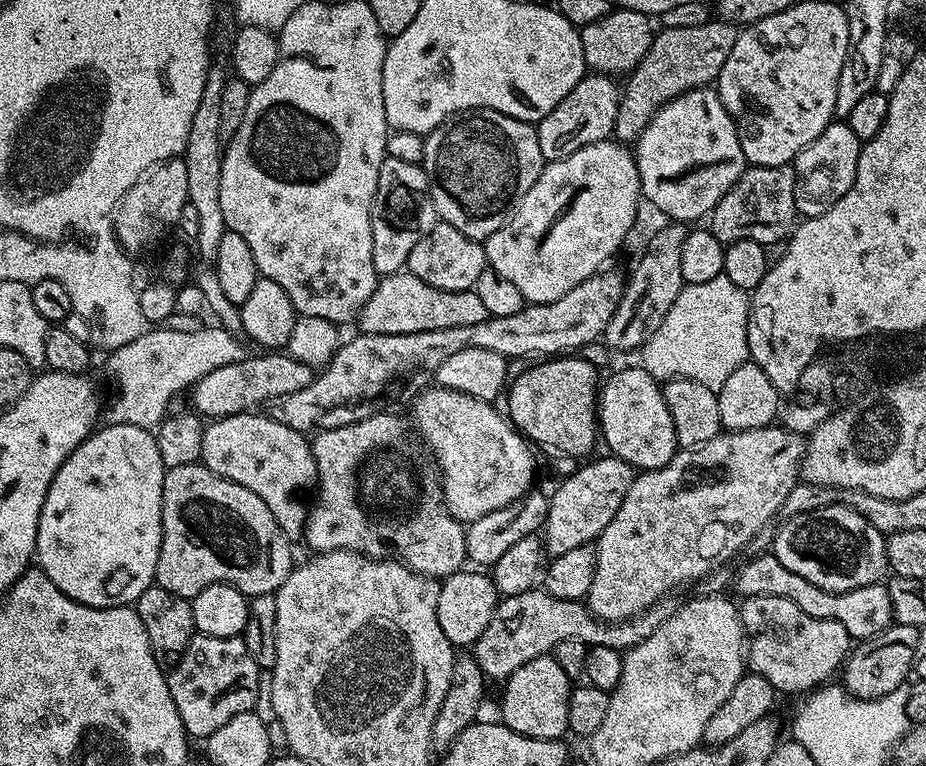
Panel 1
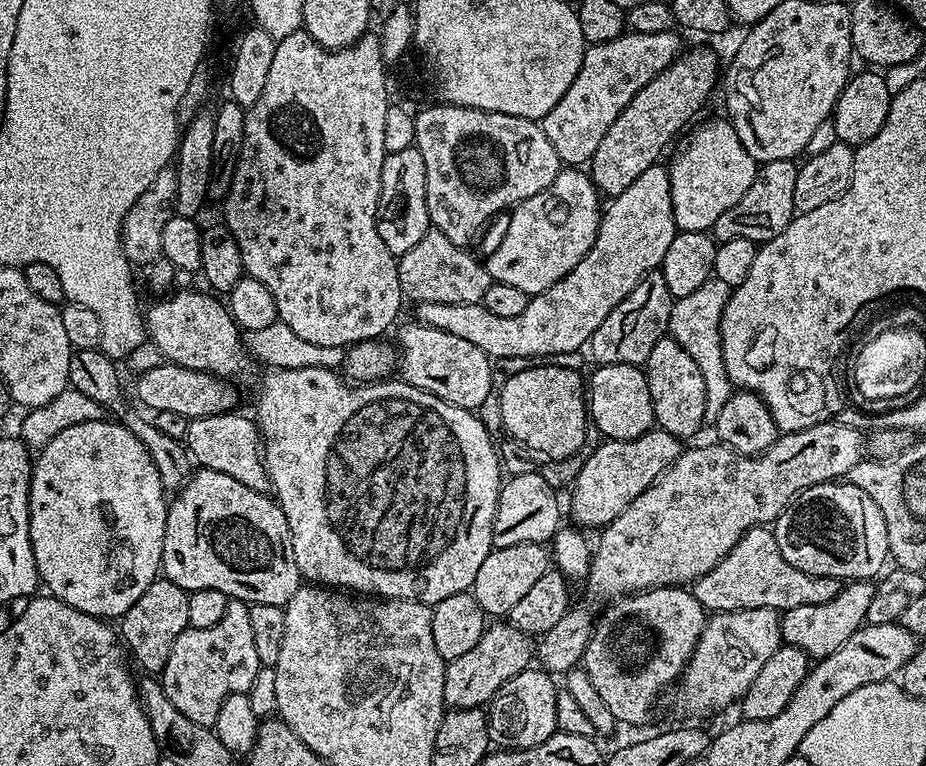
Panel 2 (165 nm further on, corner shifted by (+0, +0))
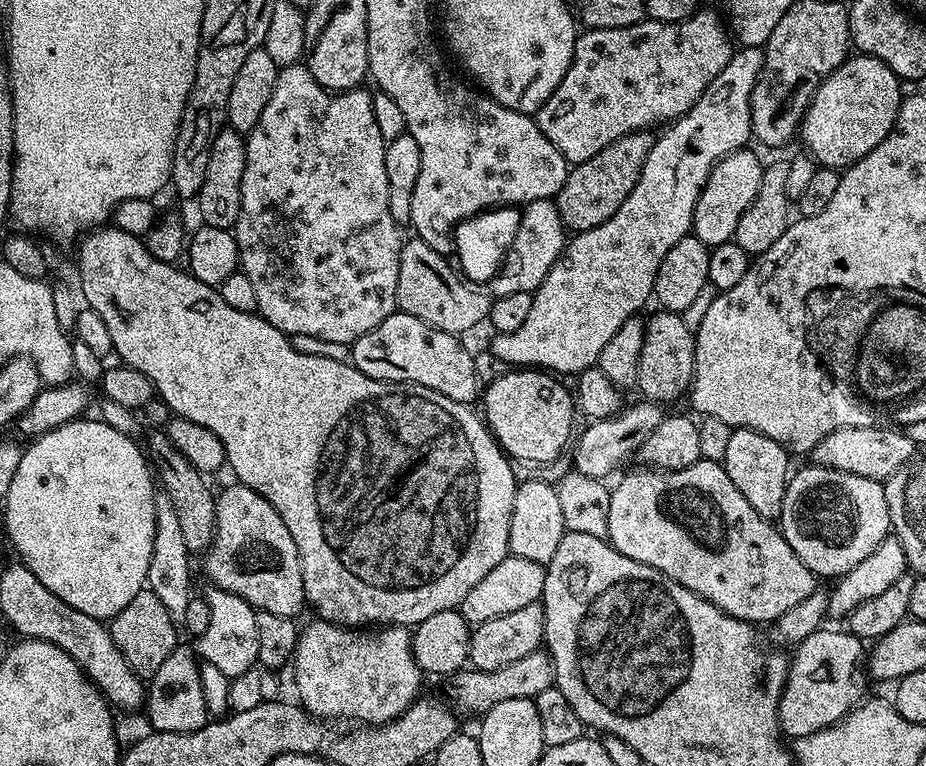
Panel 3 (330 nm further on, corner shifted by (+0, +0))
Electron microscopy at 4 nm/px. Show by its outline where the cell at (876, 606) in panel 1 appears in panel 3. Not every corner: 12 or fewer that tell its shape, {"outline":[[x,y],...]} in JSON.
{"outline":[[723,463],[632,472],[608,537],[760,626],[818,577]]}

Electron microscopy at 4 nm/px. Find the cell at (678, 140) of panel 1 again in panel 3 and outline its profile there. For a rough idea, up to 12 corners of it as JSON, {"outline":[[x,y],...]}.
{"outline":[[749,150],[723,156],[696,203],[691,235],[733,239],[765,165]]}

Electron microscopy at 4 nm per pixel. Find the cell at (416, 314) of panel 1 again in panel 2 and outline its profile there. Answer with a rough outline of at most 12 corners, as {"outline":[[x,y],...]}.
{"outline":[[668,169],[611,197],[594,246],[514,318],[415,305],[489,358],[581,351],[659,269],[678,229]]}

